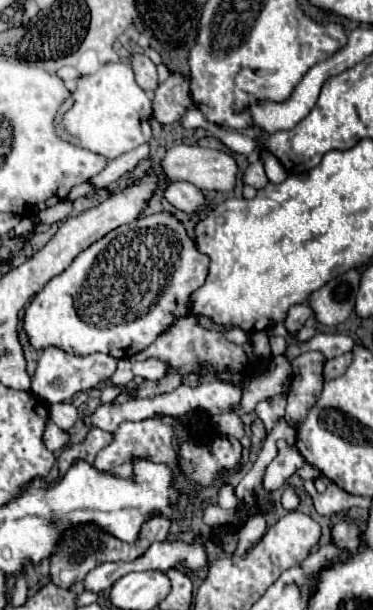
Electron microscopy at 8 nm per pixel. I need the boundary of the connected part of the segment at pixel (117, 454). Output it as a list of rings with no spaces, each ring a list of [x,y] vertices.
[[[160,416],[160,418],[152,418],[152,420],[140,420],[140,422],[124,422],[116,428],[114,432],[114,440],[104,446],[94,464],[96,468],[104,468],[108,472],[116,472],[118,476],[132,476],[132,458],[136,456],[144,456],[148,460],[156,460],[156,462],[168,462],[172,464],[172,470],[174,470],[174,478],[178,476],[178,468],[174,466],[176,464],[176,430],[174,430],[174,418],[166,418],[166,416]]]

